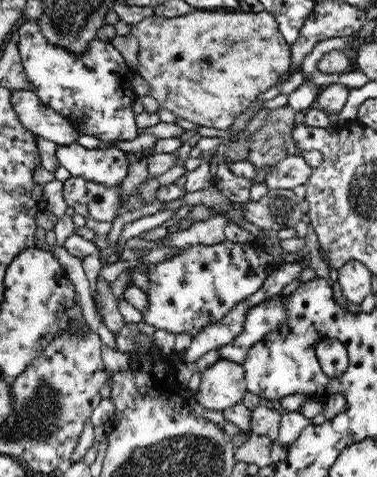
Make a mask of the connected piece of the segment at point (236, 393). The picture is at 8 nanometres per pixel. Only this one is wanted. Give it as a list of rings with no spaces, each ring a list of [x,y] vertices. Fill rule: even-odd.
[[[219,359],[201,371],[201,382],[194,398],[205,408],[224,411],[240,402],[247,391],[243,364]]]

